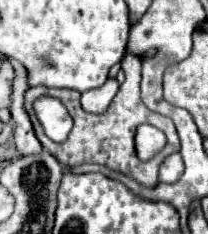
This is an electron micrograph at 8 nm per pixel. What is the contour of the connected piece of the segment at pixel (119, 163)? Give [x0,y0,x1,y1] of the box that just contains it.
[26,54,180,186]

